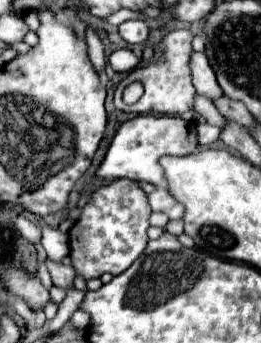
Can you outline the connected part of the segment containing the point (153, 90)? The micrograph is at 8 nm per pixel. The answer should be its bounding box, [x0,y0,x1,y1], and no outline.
[114,30,196,116]

